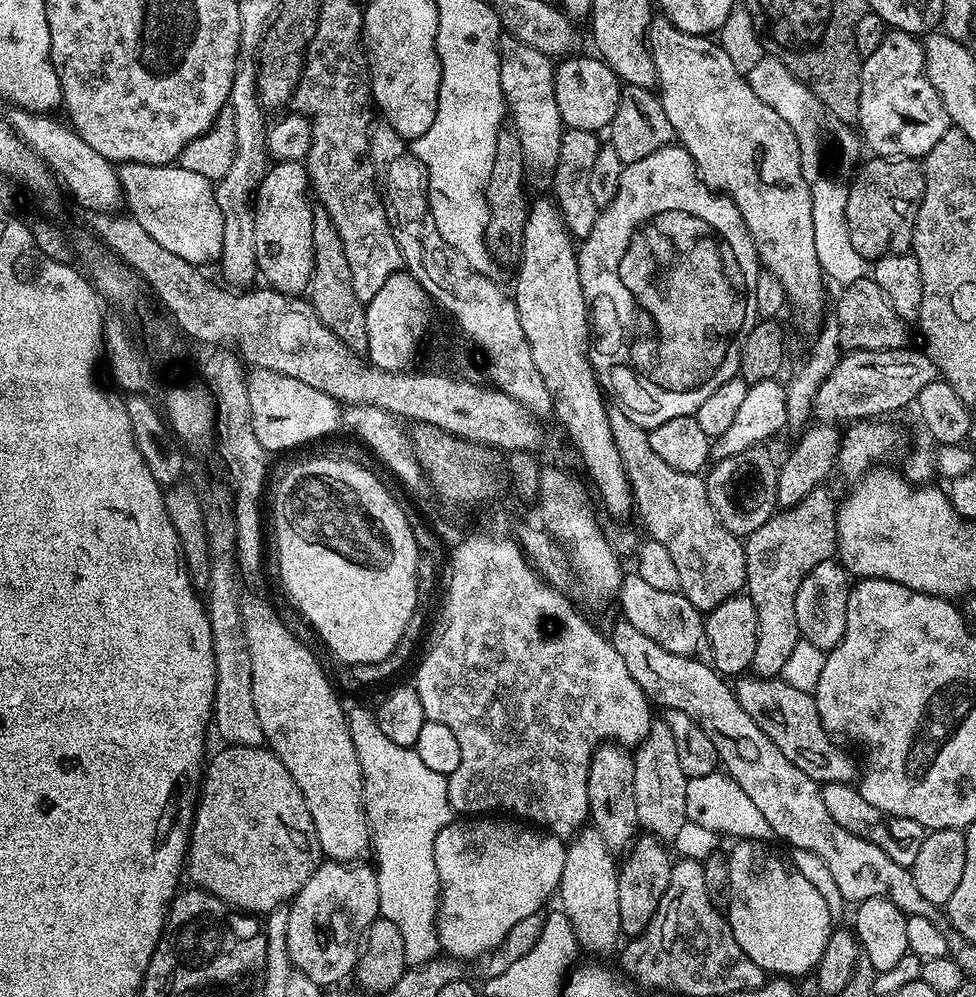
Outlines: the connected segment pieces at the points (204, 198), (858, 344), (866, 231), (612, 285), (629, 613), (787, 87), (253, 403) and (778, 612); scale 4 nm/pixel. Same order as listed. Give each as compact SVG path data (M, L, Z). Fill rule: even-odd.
M124 163L117 172L129 213L154 242L199 268L219 261L222 220L213 181L179 164Z
M865 278L853 284L843 285L840 301L836 304L834 323L840 331L840 343L845 349L861 352L862 350L894 350L909 347L909 321L903 320L894 310L894 306L882 294L878 282Z
M871 158L860 168L860 173L852 180L852 185L847 185L846 195L844 197L844 209L846 210L846 226L850 230L850 242L854 245L854 250L858 250L858 254L862 254L865 262L875 262L883 256L890 254L898 254L899 252L907 252L912 246L912 235L914 234L914 226L918 218L918 206L922 202L922 194L924 193L924 169L921 161L916 158Z
M669 146L650 154L650 158L642 158L642 162L627 165L621 178L621 185L614 194L613 201L596 217L594 230L579 245L578 274L584 287L584 300L588 303L590 328L594 333L591 345L592 369L601 389L613 392L617 396L619 407L627 412L630 422L639 428L651 430L662 426L662 422L670 422L670 418L682 418L696 413L698 406L722 386L731 376L740 371L742 346L746 346L746 338L750 338L750 330L758 319L754 286L758 286L758 274L762 265L756 259L754 242L742 222L742 214L738 214L738 206L729 196L708 187L704 177L696 171L696 164L687 150L679 146Z
M635 574L625 575L624 583L620 586L618 601L623 619L630 622L635 629L646 634L647 638L662 646L672 654L695 657L696 647L701 647L704 638L704 616L700 609L695 608L679 591L666 593L651 587Z
M765 54L758 63L754 65L754 70L747 72L748 85L766 106L778 110L779 116L786 121L786 126L794 130L794 138L798 138L800 147L800 157L805 169L812 170L820 164L820 116L822 117L822 105L816 99L816 95L808 88L807 84L802 83L776 56Z
M252 368L247 373L247 382L254 434L268 454L308 444L341 427L342 408L337 400L330 394L322 394L322 390L314 390L314 386L306 386L306 382L298 382L298 378L265 368Z
M827 487L816 488L802 502L793 508L777 511L764 525L754 530L743 541L746 562L746 594L754 602L758 614L758 642L754 646L751 671L757 676L776 678L783 673L790 650L802 637L798 630L798 614L794 614L794 598L802 578L822 562L833 559L836 551L836 509L837 501L827 492Z

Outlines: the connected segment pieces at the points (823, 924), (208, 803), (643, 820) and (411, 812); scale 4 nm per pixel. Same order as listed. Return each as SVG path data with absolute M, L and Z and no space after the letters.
M759 839L740 841L727 853L730 890L726 915L738 946L765 974L776 978L809 975L826 950L834 917L810 878L793 871L787 859L779 860Z
M234 744L221 748L221 752L213 760L211 757L207 761L202 773L200 795L196 801L196 810L192 814L192 834L188 841L186 872L187 875L188 872L192 875L191 883L195 887L210 893L212 896L217 896L229 908L239 910L245 914L267 914L291 901L292 897L297 896L302 890L302 886L306 886L306 882L310 882L310 874L314 874L316 867L322 863L318 834L314 830L314 822L310 818L310 810L306 806L306 798L302 794L302 790L298 790L298 782L294 782L290 770L286 770L286 766L282 766L282 762L272 753L271 748L267 746L256 748L254 746Z
M653 722L646 738L640 741L634 752L634 802L638 802L638 818L640 828L661 842L672 842L678 830L688 822L686 814L686 794L690 789L690 778L678 763L678 750L674 747L674 736L670 734L670 726L663 722Z
M351 708L346 712L352 745L360 759L364 779L364 813L368 816L370 852L376 855L374 871L378 882L380 916L394 922L402 933L402 946L406 946L405 965L425 964L441 955L442 949L436 934L436 912L440 908L440 879L438 866L434 866L434 838L448 824L454 813L448 797L448 777L430 770L422 763L415 748L397 746L390 742L376 721L375 711L369 708Z

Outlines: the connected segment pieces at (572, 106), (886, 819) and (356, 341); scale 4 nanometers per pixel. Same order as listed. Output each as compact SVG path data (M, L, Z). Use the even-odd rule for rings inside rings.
M569 54L555 65L554 98L558 102L558 114L562 114L565 128L590 130L600 134L603 133L603 128L604 131L611 129L612 119L618 111L622 82L599 55L576 55Z
M826 784L821 787L820 794L826 810L830 812L830 818L838 822L838 826L850 830L850 834L858 834L858 838L874 842L874 846L878 846L878 850L886 850L886 854L890 854L890 858L894 858L898 866L911 869L926 835L926 829L914 822L914 818L887 816L882 810L878 810L878 806L870 806L870 802L862 798L859 787L852 784Z
M316 206L312 209L312 229L310 242L314 246L314 266L312 277L306 289L312 308L318 318L346 346L355 352L363 353L368 347L366 342L366 307L365 301L354 294L354 286L350 278L350 262L346 262L346 246L342 246L342 237L334 230L334 222L330 222L330 214ZM312 295L312 296L311 296Z

